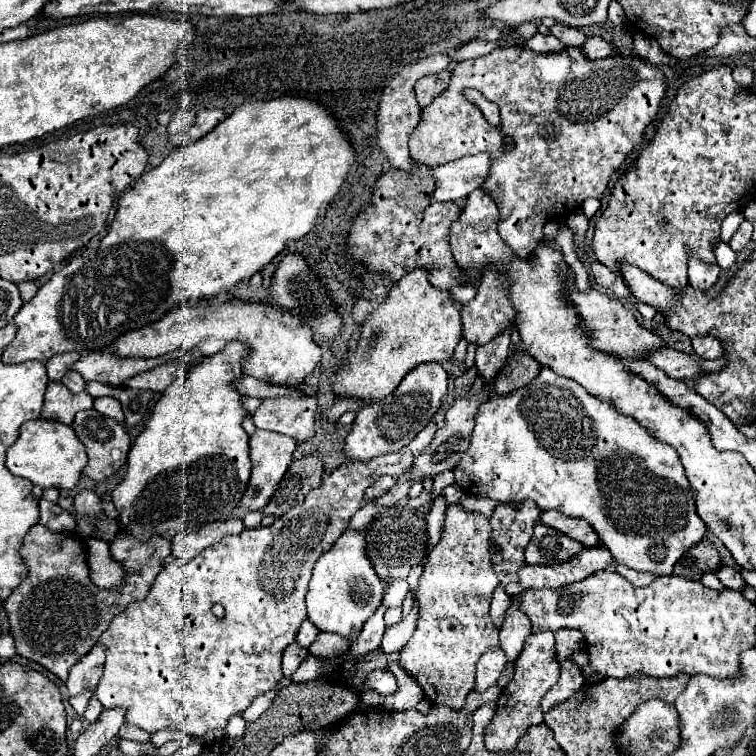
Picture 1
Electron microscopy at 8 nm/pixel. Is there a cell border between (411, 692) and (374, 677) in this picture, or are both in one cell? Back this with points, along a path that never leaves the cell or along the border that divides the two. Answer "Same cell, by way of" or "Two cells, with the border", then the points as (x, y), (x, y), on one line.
Two cells, with the border (369, 691), (377, 692), (383, 695), (390, 695), (391, 693), (395, 693), (395, 691), (397, 691), (396, 677), (388, 669)

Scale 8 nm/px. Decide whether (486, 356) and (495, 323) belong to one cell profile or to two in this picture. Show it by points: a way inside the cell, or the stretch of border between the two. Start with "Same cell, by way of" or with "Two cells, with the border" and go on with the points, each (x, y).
Two cells, with the border (477, 346), (485, 345), (491, 339), (498, 337), (499, 333), (504, 331), (514, 320)

